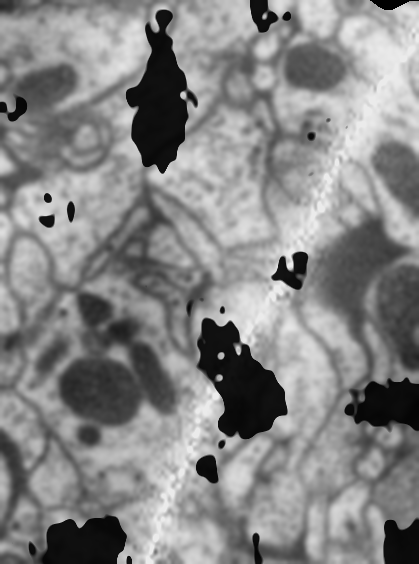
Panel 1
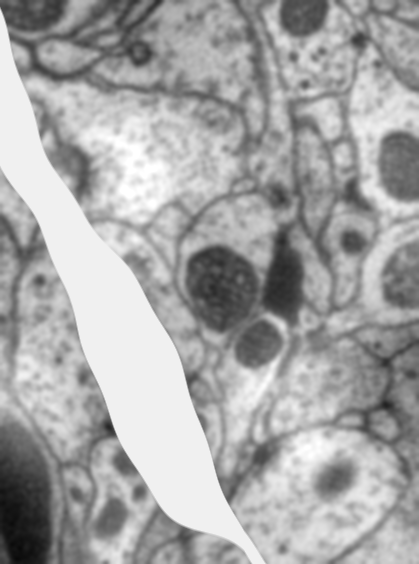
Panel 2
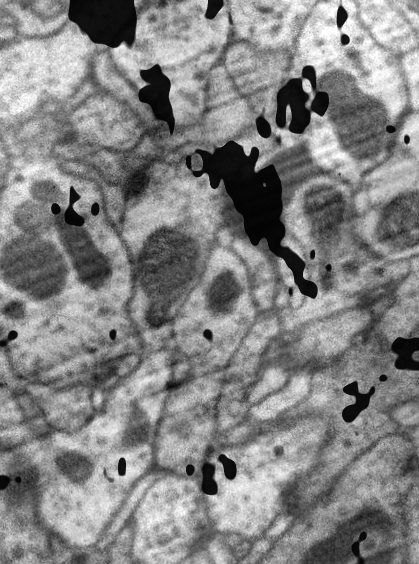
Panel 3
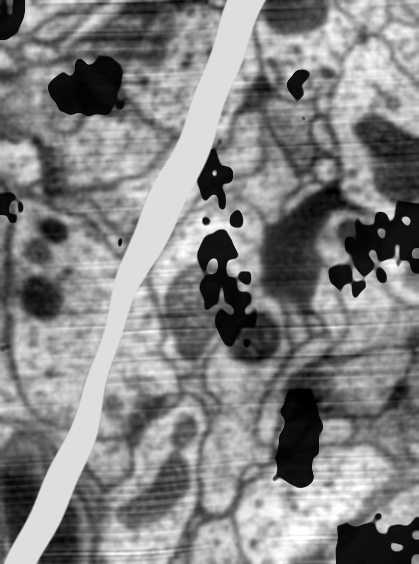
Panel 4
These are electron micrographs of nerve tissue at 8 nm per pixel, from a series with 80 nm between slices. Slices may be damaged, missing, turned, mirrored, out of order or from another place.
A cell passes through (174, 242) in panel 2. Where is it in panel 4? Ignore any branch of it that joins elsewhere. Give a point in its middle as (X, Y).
(121, 206)

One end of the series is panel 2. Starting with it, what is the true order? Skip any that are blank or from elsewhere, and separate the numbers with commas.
2, 4, 3, 1

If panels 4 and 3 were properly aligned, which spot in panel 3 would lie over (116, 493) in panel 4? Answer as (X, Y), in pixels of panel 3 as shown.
(73, 446)

